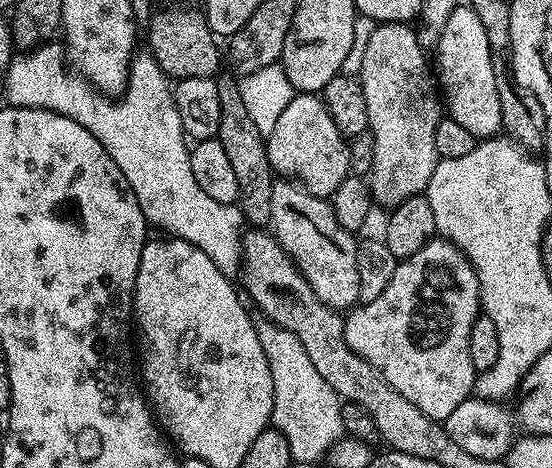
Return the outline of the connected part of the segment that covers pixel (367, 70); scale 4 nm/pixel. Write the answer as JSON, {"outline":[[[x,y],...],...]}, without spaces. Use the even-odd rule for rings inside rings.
{"outline":[[[405,24],[375,26],[364,47],[358,72],[368,106],[368,128],[373,135],[373,161],[368,182],[375,202],[387,207],[395,207],[412,195],[423,194],[439,161],[434,135],[442,118],[442,103],[437,98],[435,78],[431,70],[429,73],[426,69],[425,54],[417,41],[417,32],[408,28]]]}

